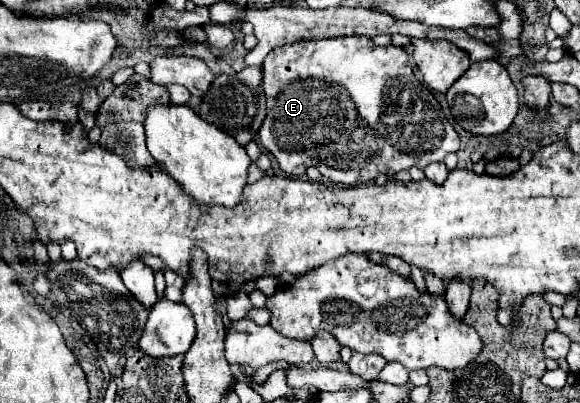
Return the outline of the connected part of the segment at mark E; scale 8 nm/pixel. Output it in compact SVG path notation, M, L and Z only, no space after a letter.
M340 36L340 38L326 38L326 40L298 40L280 48L274 48L264 64L262 64L262 74L264 74L264 96L266 96L266 104L268 104L268 112L266 118L258 130L258 140L260 146L264 146L270 154L274 154L274 158L278 160L280 168L288 174L288 176L304 176L306 170L310 166L316 166L322 176L330 178L334 184L342 184L342 186L350 186L350 184L364 184L364 182L372 182L376 178L378 172L400 172L400 170L408 170L410 166L418 166L418 168L426 168L432 162L442 162L446 154L456 152L460 148L460 138L456 134L456 130L450 126L450 122L446 120L438 100L434 98L434 94L416 80L412 66L408 62L408 54L402 46L378 46L374 44L374 40L370 36Z

